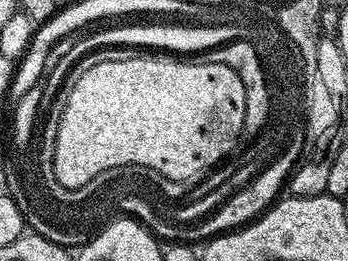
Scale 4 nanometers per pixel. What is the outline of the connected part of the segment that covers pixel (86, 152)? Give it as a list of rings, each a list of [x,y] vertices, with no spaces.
[[[139,53],[139,56],[137,56],[136,59],[113,59],[113,57],[107,57],[103,63],[96,63],[91,69],[86,69],[85,73],[81,73],[81,77],[79,77],[77,83],[73,85],[73,89],[66,92],[65,98],[67,98],[67,104],[63,107],[63,116],[61,116],[60,119],[57,119],[57,130],[53,135],[53,178],[60,182],[61,185],[65,186],[66,183],[72,183],[72,185],[83,185],[83,178],[85,177],[95,178],[98,174],[110,172],[111,163],[113,161],[145,161],[150,168],[154,168],[158,174],[163,175],[164,179],[183,181],[187,177],[192,177],[193,174],[210,172],[210,167],[213,166],[214,163],[221,162],[222,159],[234,149],[235,142],[238,141],[239,135],[242,136],[244,134],[243,122],[245,121],[245,85],[241,85],[241,77],[234,69],[224,63],[205,63],[202,61],[196,61],[196,63],[182,63],[181,60],[177,59],[179,57],[165,57],[169,59],[150,59],[147,55],[151,56],[147,53]]]

